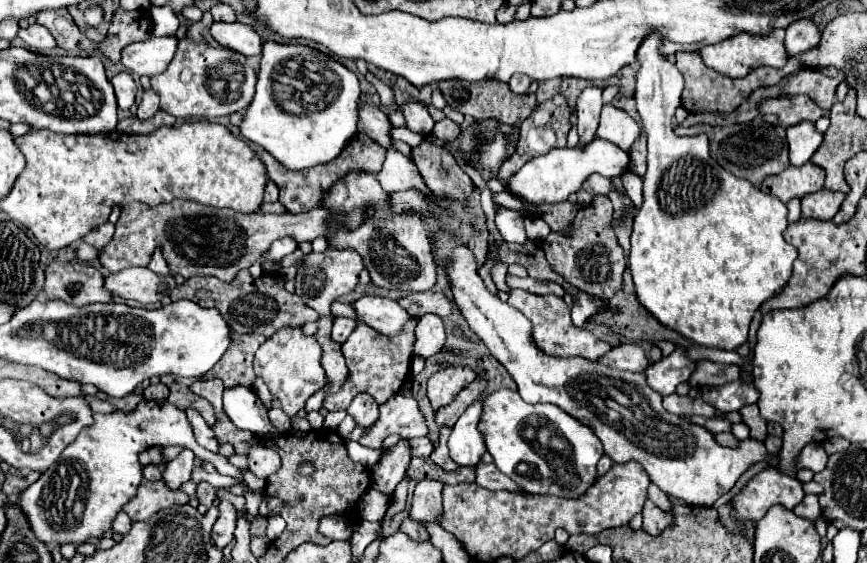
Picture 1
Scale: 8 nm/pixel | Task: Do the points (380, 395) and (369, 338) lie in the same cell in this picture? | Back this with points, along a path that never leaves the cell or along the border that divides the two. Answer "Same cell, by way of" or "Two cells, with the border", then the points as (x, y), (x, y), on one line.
Same cell, by way of (381, 395), (387, 386), (381, 372)

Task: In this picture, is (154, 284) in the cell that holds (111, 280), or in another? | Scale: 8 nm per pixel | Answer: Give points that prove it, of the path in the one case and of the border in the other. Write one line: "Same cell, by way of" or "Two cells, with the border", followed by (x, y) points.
Same cell, by way of (114, 280)

